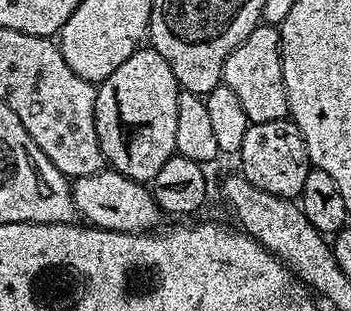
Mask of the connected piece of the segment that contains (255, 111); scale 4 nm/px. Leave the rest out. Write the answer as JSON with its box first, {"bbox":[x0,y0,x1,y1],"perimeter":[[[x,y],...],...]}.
{"bbox":[222,22,290,124],"perimeter":[[[265,22],[259,23],[258,28],[252,30],[252,34],[248,34],[248,38],[232,50],[232,54],[228,54],[222,71],[222,83],[236,93],[236,98],[240,98],[244,114],[248,114],[251,124],[287,119],[290,103],[282,73],[281,31]]]}

